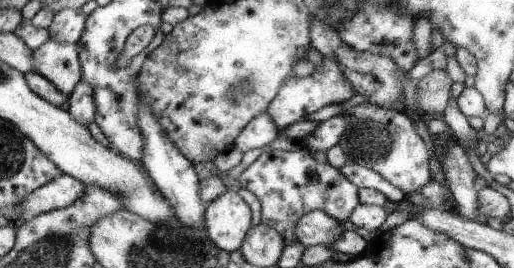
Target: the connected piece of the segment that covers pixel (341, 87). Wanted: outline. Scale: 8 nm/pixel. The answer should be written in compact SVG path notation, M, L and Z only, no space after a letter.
M323 56L322 59L322 63L315 66L313 74L307 77L299 77L292 73L283 82L278 97L268 107L269 116L275 120L278 129L285 129L300 119L303 120L309 115L313 115L327 105L348 101L356 94L353 84L341 72L339 62L333 60L333 58L327 58L327 56Z

